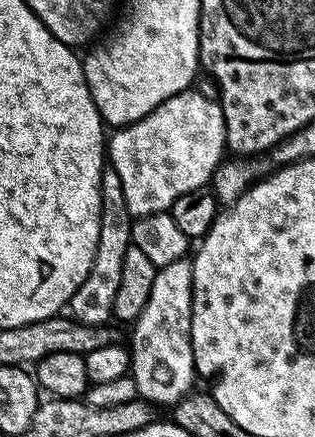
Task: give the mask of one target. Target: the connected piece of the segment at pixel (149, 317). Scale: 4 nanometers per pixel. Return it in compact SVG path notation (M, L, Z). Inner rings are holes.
M189 257L176 260L176 264L158 267L156 280L152 280L148 304L144 304L144 312L140 312L132 324L134 339L128 342L129 377L134 378L133 389L144 402L177 404L195 389L196 371L192 352L193 267Z

